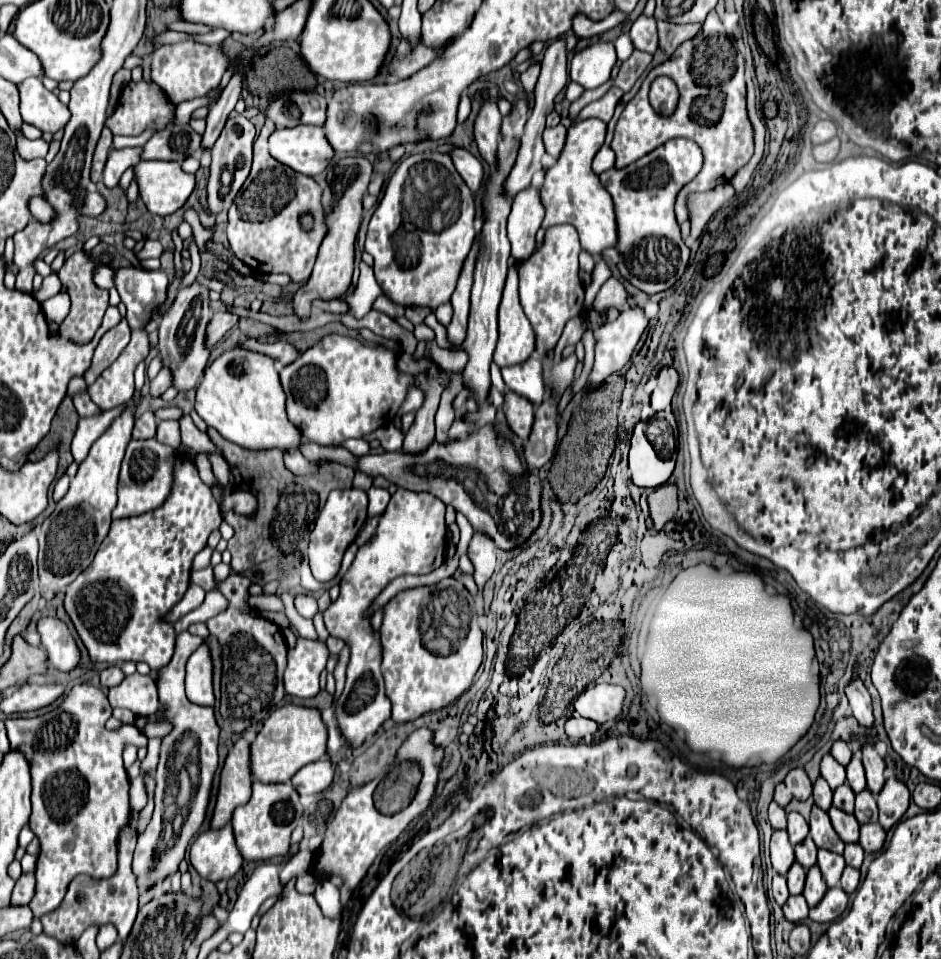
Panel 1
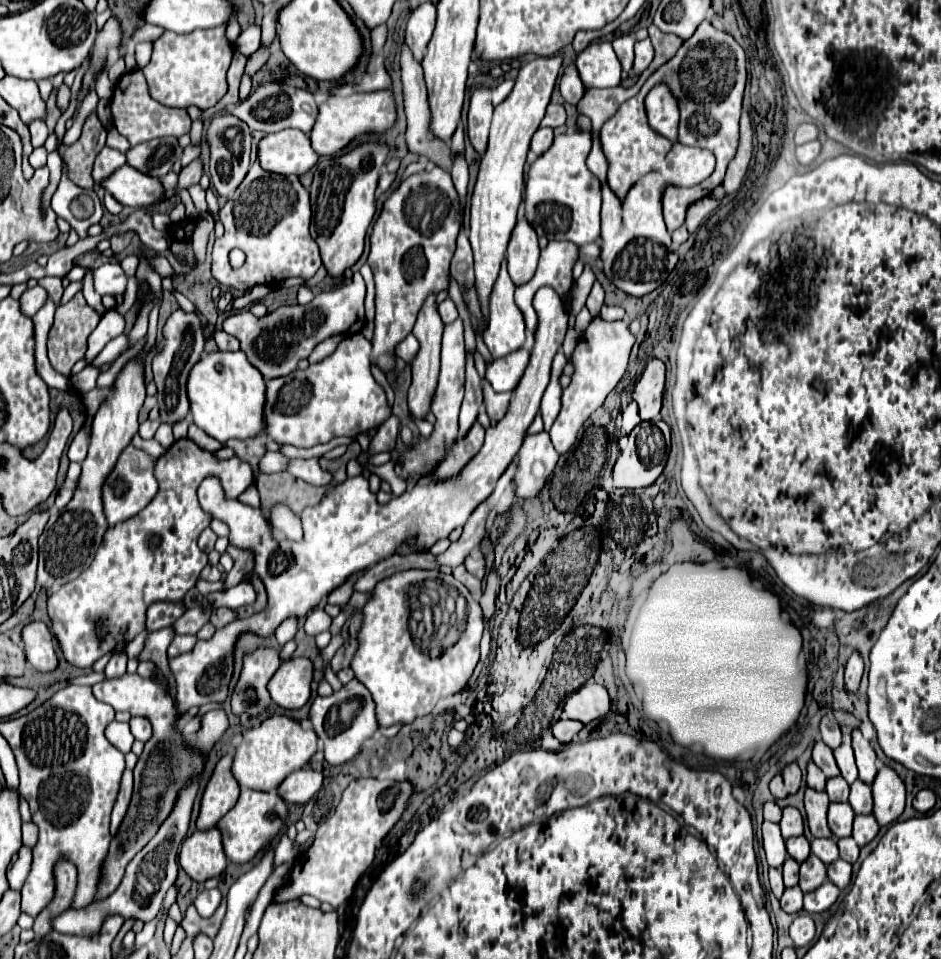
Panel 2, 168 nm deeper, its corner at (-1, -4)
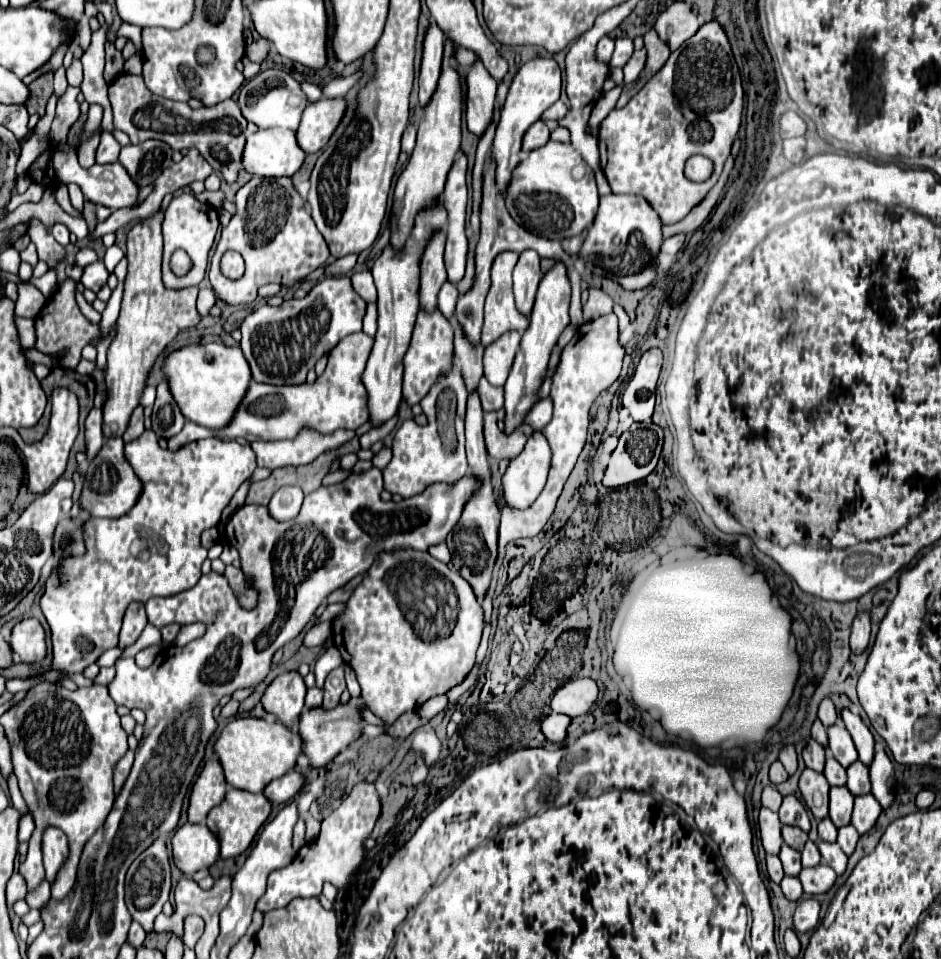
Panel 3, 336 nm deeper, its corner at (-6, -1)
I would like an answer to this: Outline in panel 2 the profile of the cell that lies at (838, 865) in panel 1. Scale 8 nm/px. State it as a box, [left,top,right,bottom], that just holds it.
[811,839,839,865]

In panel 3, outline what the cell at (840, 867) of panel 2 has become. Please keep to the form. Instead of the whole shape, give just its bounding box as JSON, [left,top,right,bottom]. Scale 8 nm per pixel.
[818,842,848,874]

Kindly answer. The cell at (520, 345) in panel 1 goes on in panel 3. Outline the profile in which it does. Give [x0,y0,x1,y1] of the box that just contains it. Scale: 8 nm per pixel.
[482,252,528,346]

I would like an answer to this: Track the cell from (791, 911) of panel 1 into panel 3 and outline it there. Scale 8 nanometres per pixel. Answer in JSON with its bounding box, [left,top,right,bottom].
[780,876,802,902]

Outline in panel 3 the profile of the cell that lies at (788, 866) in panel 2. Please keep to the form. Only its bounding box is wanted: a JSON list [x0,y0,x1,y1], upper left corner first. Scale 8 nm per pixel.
[780,844,802,876]

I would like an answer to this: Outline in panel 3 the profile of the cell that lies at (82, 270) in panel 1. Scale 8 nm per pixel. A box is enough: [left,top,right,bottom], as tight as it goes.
[34,278,98,370]

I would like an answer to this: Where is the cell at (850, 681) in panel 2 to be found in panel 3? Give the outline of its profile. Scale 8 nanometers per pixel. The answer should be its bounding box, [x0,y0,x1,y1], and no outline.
[850,612,870,654]

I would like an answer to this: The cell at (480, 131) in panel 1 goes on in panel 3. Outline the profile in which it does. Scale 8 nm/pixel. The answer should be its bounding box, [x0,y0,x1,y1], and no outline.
[466,60,496,136]

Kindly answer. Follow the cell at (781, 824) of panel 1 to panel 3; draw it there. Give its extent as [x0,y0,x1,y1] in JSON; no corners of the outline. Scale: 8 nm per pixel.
[762,786,782,812]

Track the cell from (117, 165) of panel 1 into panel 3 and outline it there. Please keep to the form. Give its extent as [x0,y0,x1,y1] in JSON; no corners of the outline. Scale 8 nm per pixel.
[96,132,120,164]

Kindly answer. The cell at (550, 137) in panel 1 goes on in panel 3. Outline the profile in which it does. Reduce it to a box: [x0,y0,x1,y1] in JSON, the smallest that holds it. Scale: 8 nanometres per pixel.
[522,120,550,152]

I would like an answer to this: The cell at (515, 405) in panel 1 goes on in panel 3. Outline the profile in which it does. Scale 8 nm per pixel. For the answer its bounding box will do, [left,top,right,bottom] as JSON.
[478,378,504,412]

